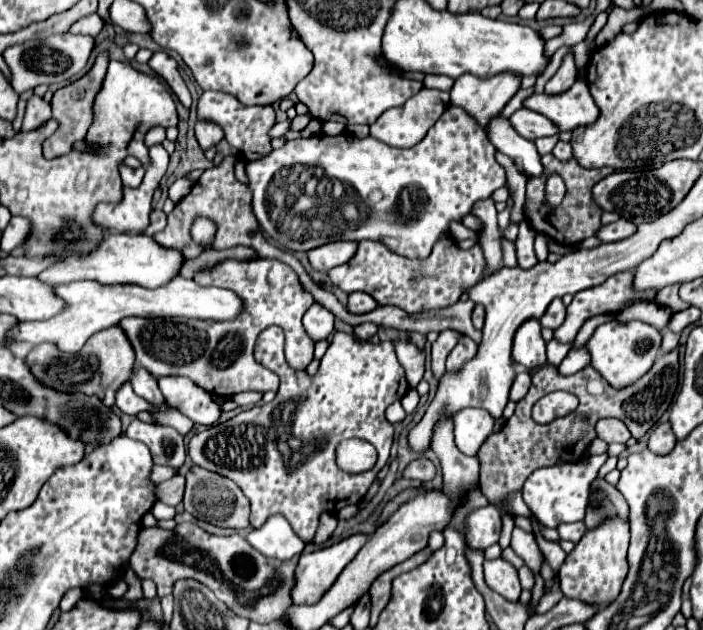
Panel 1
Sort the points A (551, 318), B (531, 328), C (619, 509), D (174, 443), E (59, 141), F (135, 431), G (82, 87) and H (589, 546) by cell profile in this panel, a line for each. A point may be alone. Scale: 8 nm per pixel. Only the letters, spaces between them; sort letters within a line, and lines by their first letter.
A
B
C
D F
E G
H

